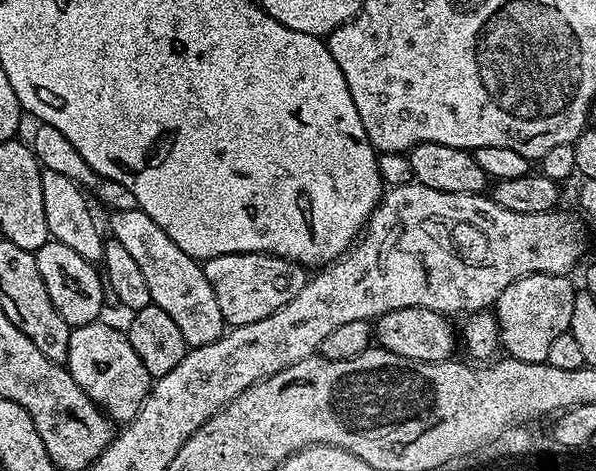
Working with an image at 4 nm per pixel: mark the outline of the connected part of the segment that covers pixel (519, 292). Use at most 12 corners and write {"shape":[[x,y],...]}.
{"shape":[[532,274],[495,303],[508,357],[547,362],[569,333],[578,293],[564,274]]}

